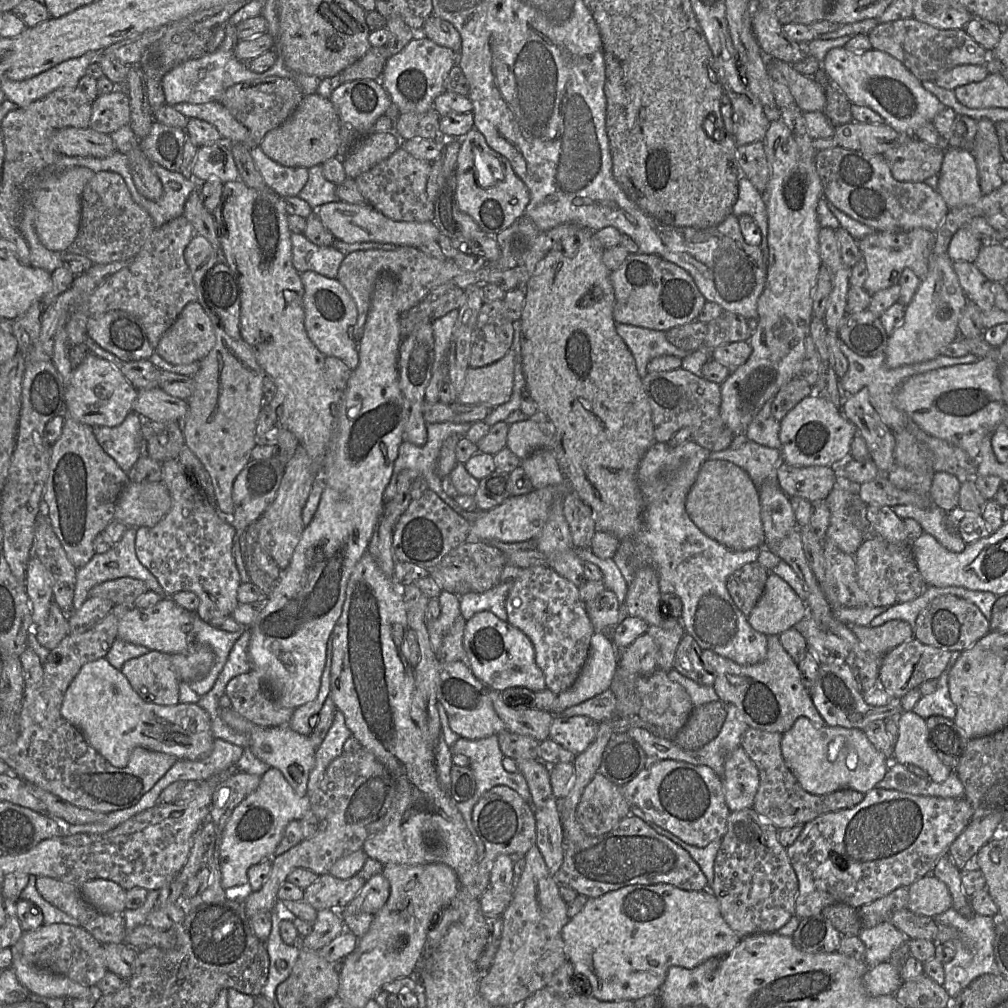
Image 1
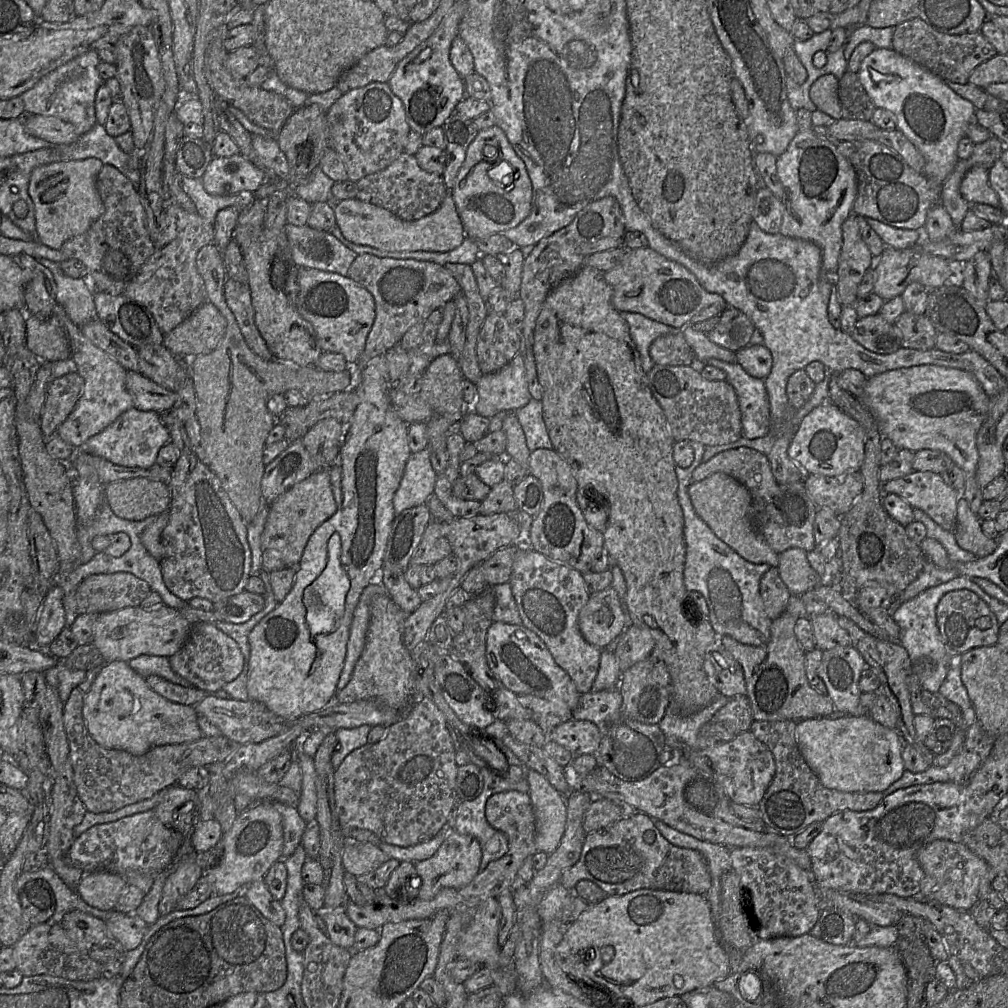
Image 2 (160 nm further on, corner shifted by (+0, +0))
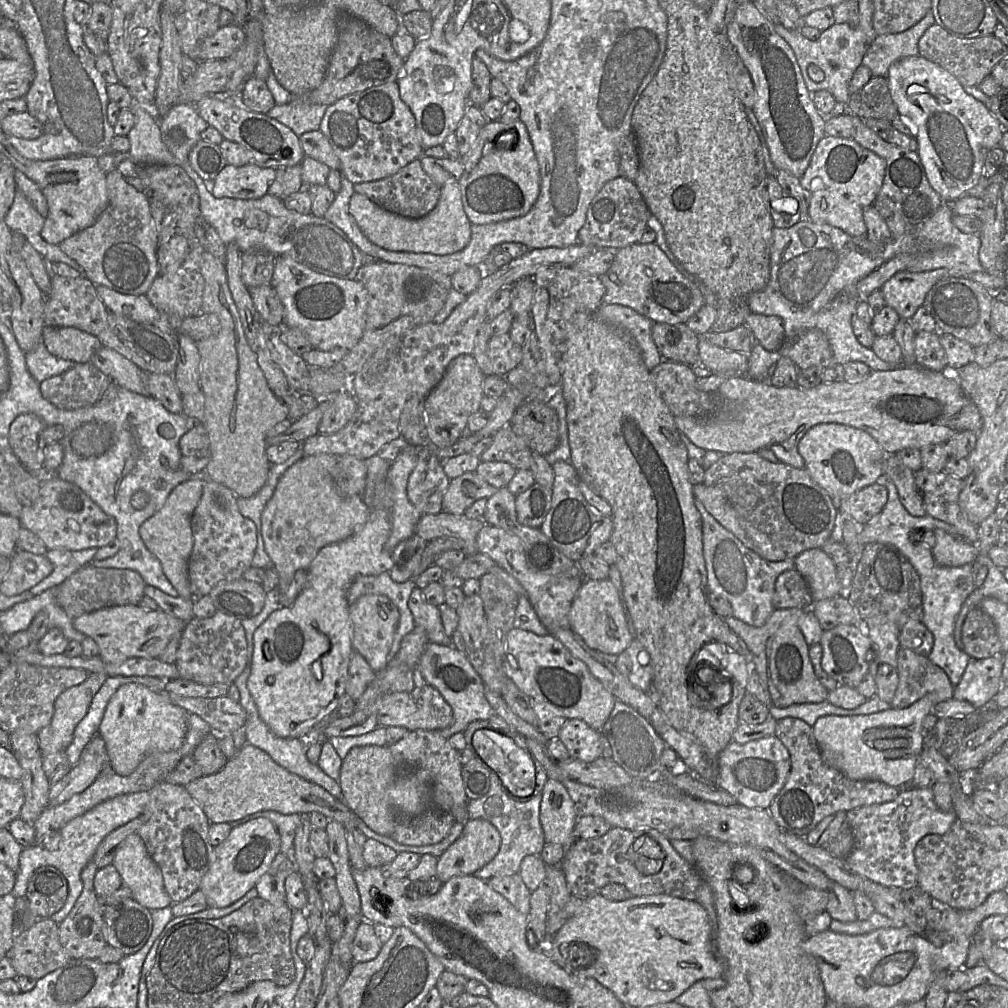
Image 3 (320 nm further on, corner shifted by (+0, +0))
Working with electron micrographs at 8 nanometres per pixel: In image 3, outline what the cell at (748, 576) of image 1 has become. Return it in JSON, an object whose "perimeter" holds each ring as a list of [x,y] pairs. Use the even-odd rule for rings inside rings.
{"perimeter":[[[794,570],[783,572],[776,580],[773,606],[776,609],[812,610],[815,601],[803,576]]]}

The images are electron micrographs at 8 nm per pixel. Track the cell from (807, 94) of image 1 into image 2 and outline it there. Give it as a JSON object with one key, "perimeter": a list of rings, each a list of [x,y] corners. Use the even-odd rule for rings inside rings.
{"perimeter":[[[826,74],[819,77],[812,84],[809,96],[817,110],[830,115],[836,120],[842,117],[839,101],[839,79],[836,76]]]}

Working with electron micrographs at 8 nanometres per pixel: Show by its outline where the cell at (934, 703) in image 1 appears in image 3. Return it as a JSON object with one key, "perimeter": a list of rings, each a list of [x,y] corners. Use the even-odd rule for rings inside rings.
{"perimeter":[[[1002,654],[986,659],[971,658],[961,680],[954,687],[953,699],[967,701],[978,710],[992,704],[1003,687],[1003,664]]]}

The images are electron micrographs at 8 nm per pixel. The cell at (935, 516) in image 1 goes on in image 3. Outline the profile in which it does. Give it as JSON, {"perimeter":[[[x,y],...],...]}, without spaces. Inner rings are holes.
{"perimeter":[[[934,529],[936,538],[932,554],[935,561],[941,566],[959,567],[972,564],[978,557],[978,548],[966,540],[954,537],[942,529]]]}

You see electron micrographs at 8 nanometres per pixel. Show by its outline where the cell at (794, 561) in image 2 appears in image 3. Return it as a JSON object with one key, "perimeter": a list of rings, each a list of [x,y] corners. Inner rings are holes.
{"perimeter":[[[821,548],[800,553],[794,562],[795,570],[806,580],[815,602],[840,595],[836,564]]]}

